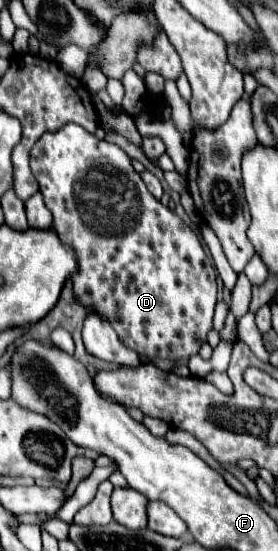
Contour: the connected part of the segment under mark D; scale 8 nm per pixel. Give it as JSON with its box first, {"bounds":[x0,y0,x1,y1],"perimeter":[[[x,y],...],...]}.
{"bounds":[30,123,218,361],"perimeter":[[[68,123],[58,131],[44,133],[36,141],[30,167],[46,207],[54,215],[52,229],[76,253],[78,271],[72,273],[74,299],[84,309],[110,321],[120,341],[146,361],[180,361],[196,355],[214,327],[214,307],[218,301],[216,271],[198,235],[146,189],[130,157],[116,143],[98,139],[80,125]]]}

